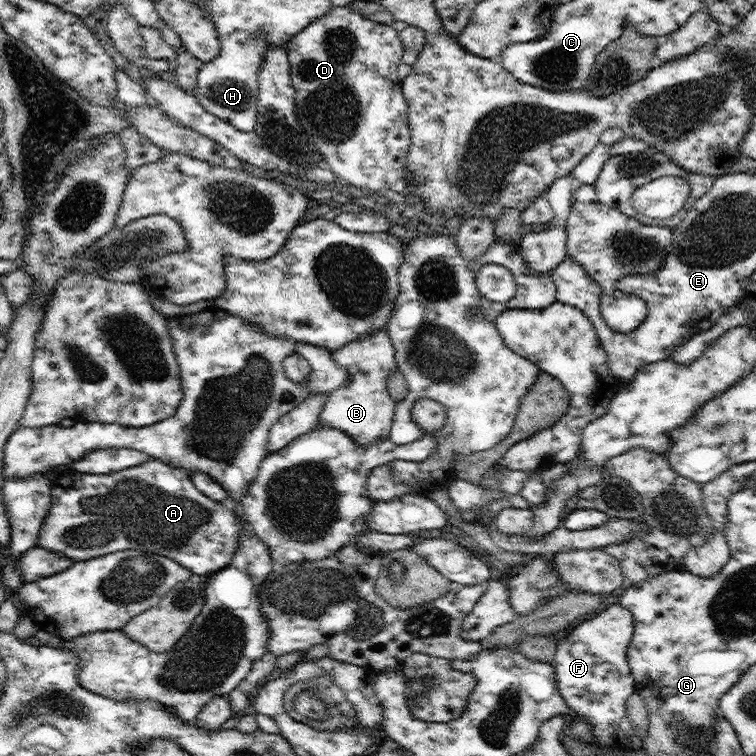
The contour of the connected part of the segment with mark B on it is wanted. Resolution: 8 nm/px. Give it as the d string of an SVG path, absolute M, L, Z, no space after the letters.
M381 328L376 334L349 342L334 351L332 358L344 371L348 371L350 380L326 394L326 402L318 415L317 426L331 426L343 430L356 444L369 446L389 437L393 425L396 401L389 395L388 380L396 372L395 348L387 329Z

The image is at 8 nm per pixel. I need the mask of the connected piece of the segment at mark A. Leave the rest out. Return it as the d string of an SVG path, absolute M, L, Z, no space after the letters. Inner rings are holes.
M151 458L144 464L106 474L83 473L64 469L53 480L51 505L42 523L37 546L61 552L80 562L111 552L134 549L168 556L194 574L210 575L224 568L239 547L243 522L241 513L229 501L216 502L202 494L183 468Z

